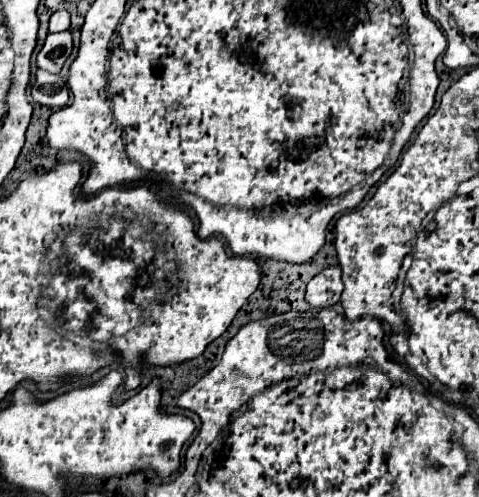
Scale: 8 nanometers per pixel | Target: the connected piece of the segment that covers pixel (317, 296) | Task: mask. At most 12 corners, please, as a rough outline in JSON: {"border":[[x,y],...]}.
{"border":[[325,268],[309,284],[305,300],[331,308],[343,290],[341,270]]}

